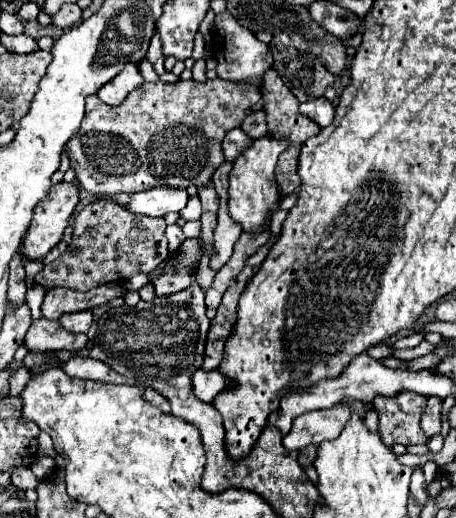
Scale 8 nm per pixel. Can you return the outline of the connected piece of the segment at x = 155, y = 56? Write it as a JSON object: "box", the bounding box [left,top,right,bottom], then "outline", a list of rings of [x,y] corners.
{"box":[146,34,167,74],"outline":[[[154,34],[152,42],[150,42],[150,48],[148,48],[146,60],[154,66],[154,70],[156,70],[158,74],[164,74],[164,72],[167,72],[164,67],[165,56],[162,56],[162,46],[160,46],[160,38],[158,38],[158,34]]]}

